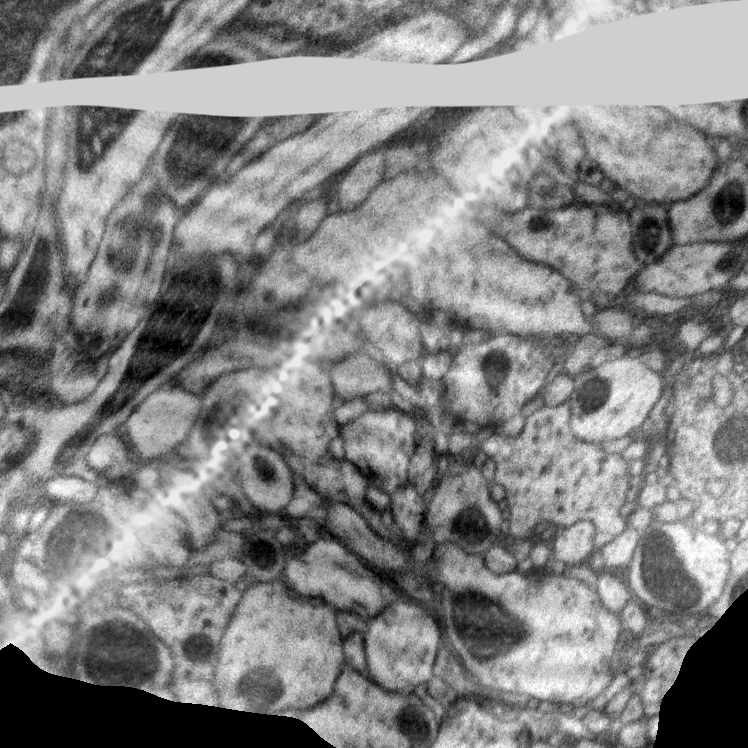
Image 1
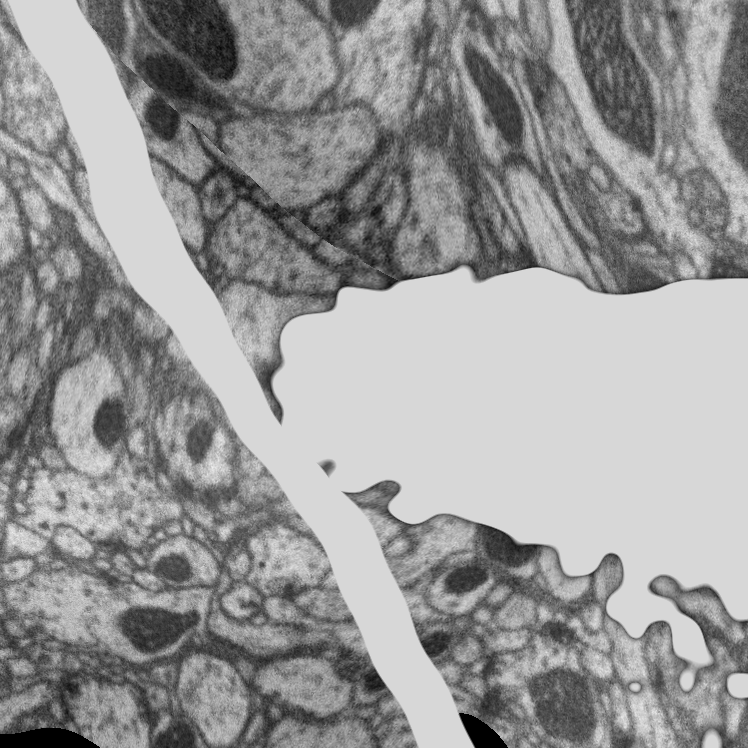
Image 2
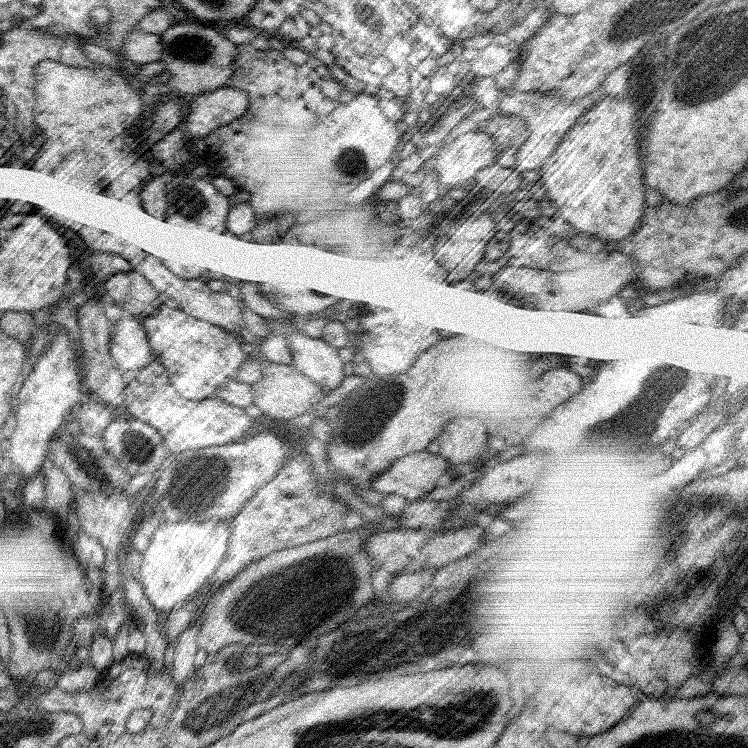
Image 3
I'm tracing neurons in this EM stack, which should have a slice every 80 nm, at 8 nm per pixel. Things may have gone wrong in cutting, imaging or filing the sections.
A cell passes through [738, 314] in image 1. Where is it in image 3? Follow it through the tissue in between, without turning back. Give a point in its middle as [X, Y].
[491, 59]

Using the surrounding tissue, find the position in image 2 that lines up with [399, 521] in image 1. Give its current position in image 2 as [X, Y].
[250, 606]

